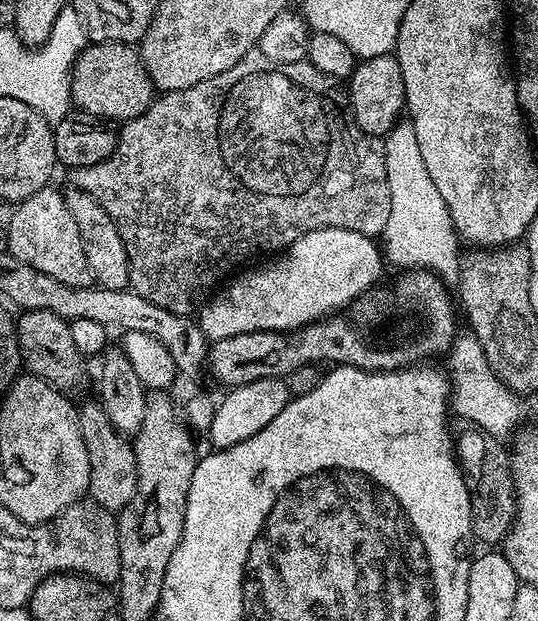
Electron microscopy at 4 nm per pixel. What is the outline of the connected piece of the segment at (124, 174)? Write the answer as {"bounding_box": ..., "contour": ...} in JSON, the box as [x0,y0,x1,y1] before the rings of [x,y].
{"bounding_box":[71,49,391,315],"contour":[[[259,49],[251,50],[238,63],[231,65],[231,69],[215,77],[207,77],[207,81],[191,85],[191,89],[158,94],[146,111],[139,113],[139,117],[124,120],[122,127],[125,128],[120,128],[117,148],[113,150],[111,157],[90,167],[72,168],[71,183],[72,186],[91,193],[91,197],[95,197],[95,201],[99,201],[99,205],[103,205],[103,209],[111,213],[111,221],[115,221],[119,237],[123,237],[123,245],[127,249],[132,290],[147,297],[147,301],[155,301],[159,309],[167,309],[176,315],[196,312],[214,294],[215,288],[230,274],[228,271],[232,267],[239,266],[244,259],[249,259],[260,251],[280,253],[299,241],[299,237],[312,231],[330,227],[381,237],[387,229],[387,217],[391,217],[391,185],[387,185],[384,142],[378,136],[363,133],[353,124],[342,84],[335,77],[327,77],[327,73],[319,73],[319,69],[315,69],[315,65],[307,61],[276,63]]]}

